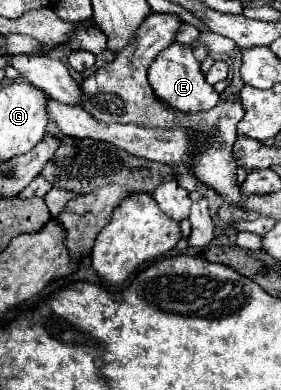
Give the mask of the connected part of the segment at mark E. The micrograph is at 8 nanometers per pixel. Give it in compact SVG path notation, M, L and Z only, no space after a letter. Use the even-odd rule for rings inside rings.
M172 42L168 48L158 52L158 56L148 68L148 82L160 100L168 102L172 108L182 112L210 110L220 102L220 94L206 82L202 74L202 64L194 56L194 50L180 42Z

